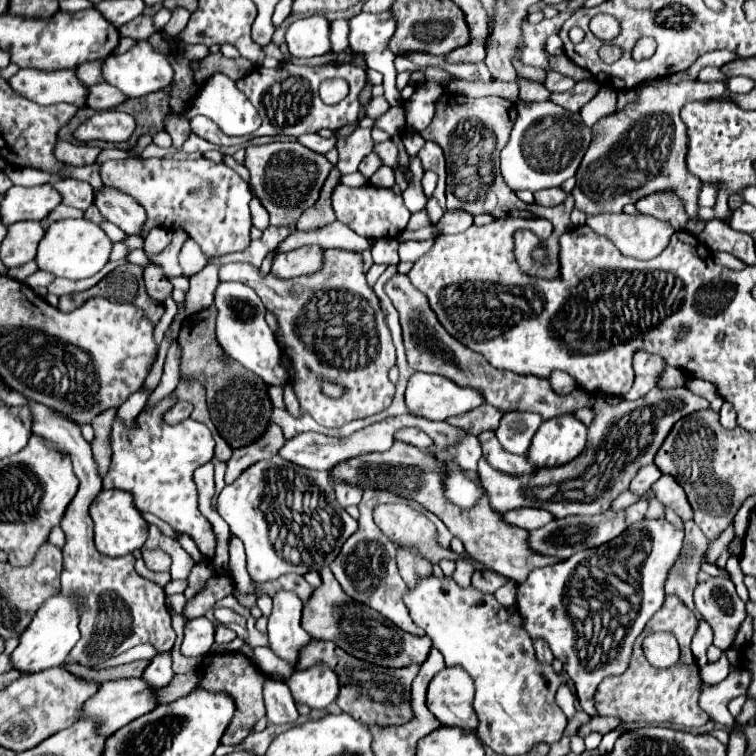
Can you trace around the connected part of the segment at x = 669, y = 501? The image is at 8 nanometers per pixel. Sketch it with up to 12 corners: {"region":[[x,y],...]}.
{"region":[[664,474],[652,486],[656,498],[684,522],[692,508],[682,486]]}

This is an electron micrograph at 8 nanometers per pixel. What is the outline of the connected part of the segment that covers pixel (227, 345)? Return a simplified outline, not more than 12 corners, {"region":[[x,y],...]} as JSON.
{"region":[[242,282],[216,288],[224,352],[288,386],[264,304]]}

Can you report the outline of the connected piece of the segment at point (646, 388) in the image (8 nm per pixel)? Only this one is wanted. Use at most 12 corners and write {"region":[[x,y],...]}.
{"region":[[648,352],[634,354],[634,386],[624,396],[638,400],[656,386],[666,364]]}

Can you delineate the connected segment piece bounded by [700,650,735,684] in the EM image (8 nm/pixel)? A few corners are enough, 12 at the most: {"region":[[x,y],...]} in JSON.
{"region":[[727,650],[715,663],[700,668],[704,683],[716,684],[735,668]]}

